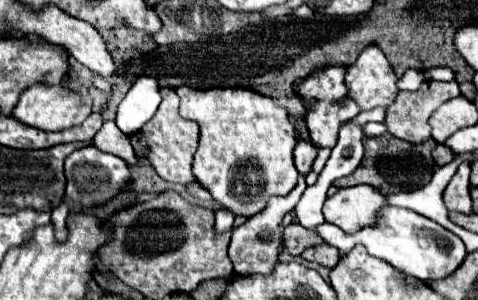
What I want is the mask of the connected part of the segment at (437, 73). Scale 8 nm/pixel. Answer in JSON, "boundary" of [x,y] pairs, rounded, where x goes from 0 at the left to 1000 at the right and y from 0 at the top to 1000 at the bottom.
{"boundary":[[[912,223],[902,227],[900,233],[891,233],[887,240],[891,267],[912,267],[912,270],[944,270],[952,263],[952,247],[941,233],[941,227],[933,223]]]}

